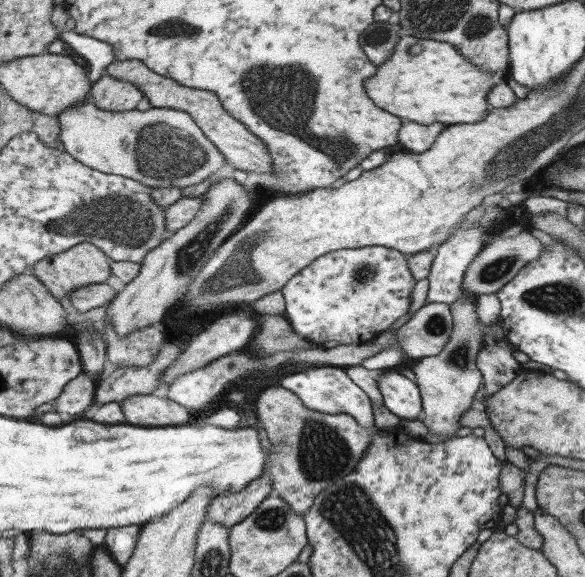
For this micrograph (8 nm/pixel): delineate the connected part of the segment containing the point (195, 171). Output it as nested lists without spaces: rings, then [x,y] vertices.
[[[88,99],[62,110],[55,117],[58,119],[59,141],[69,156],[100,173],[133,179],[153,189],[161,186],[182,189],[185,186],[199,184],[224,165],[224,156],[202,135],[191,117],[181,110],[151,107],[145,111],[133,109],[109,112],[97,108]]]

